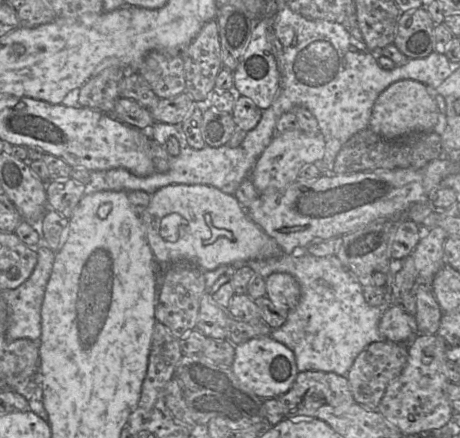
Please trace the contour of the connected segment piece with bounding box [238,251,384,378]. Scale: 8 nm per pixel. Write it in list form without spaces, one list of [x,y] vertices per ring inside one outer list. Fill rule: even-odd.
[[[301,251],[295,254],[281,254],[277,257],[250,260],[238,264],[239,267],[243,265],[251,267],[256,275],[264,279],[273,273],[288,273],[298,281],[301,290],[298,304],[288,311],[287,319],[281,327],[272,329],[270,337],[284,344],[294,353],[299,372],[309,370],[334,372],[347,378],[359,353],[369,344],[384,339],[378,330],[383,308],[370,306],[366,303],[363,286],[335,255],[316,257]]]

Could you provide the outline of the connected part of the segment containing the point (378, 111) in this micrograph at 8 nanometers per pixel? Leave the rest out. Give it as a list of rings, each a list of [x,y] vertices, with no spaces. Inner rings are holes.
[[[409,79],[399,80],[387,87],[375,101],[369,128],[381,137],[393,140],[441,128],[441,114],[424,84]]]

